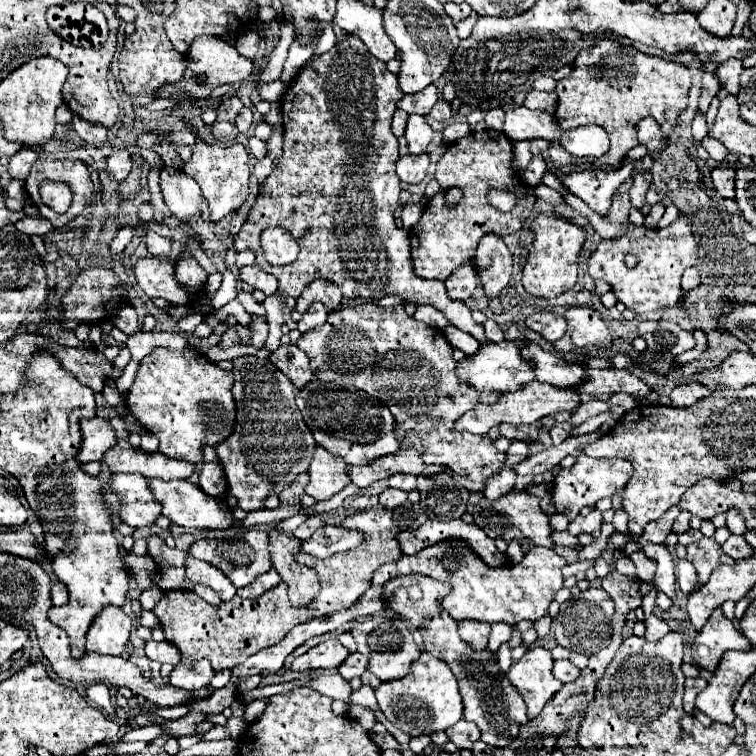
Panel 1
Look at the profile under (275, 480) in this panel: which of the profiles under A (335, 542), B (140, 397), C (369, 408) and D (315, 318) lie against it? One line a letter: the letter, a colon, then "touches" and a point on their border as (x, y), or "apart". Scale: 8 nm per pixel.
A: apart
B: touches (235, 409)
C: touches (304, 420)
D: apart

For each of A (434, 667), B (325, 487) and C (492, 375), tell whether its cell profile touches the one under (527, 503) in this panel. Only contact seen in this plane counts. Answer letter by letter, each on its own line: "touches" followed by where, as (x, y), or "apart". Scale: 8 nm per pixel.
A: apart
B: apart
C: apart

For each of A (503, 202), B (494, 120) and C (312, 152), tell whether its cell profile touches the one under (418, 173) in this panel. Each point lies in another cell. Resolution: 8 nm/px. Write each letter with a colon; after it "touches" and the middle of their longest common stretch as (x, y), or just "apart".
A: apart
B: apart
C: touches (396, 172)

